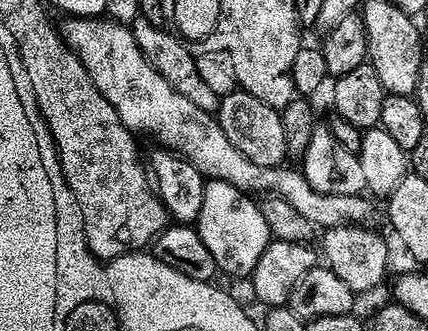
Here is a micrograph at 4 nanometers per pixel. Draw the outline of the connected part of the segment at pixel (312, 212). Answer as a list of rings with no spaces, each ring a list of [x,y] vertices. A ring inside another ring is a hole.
[[[74,17],[66,22],[66,25],[62,24],[59,29],[61,36],[65,38],[65,44],[80,59],[83,67],[87,67],[87,75],[91,75],[95,87],[99,87],[99,91],[111,103],[111,107],[115,107],[119,119],[123,119],[125,126],[133,130],[134,134],[140,135],[142,138],[144,138],[143,136],[154,137],[161,144],[158,146],[185,158],[209,181],[222,181],[231,187],[240,189],[246,195],[269,193],[265,195],[272,195],[276,200],[287,202],[291,207],[295,207],[295,211],[299,211],[299,215],[303,215],[303,219],[307,219],[318,230],[328,231],[366,222],[363,220],[369,215],[369,205],[365,202],[364,196],[323,195],[323,191],[315,191],[315,187],[311,187],[304,172],[297,170],[296,173],[293,169],[287,169],[288,167],[275,169],[259,167],[258,164],[247,159],[247,156],[241,154],[227,139],[223,127],[214,114],[199,111],[199,107],[195,107],[195,103],[191,103],[191,99],[183,99],[183,95],[174,91],[171,83],[167,83],[167,79],[163,79],[163,75],[159,75],[155,71],[153,64],[143,55],[133,30],[128,24],[101,17]]]

